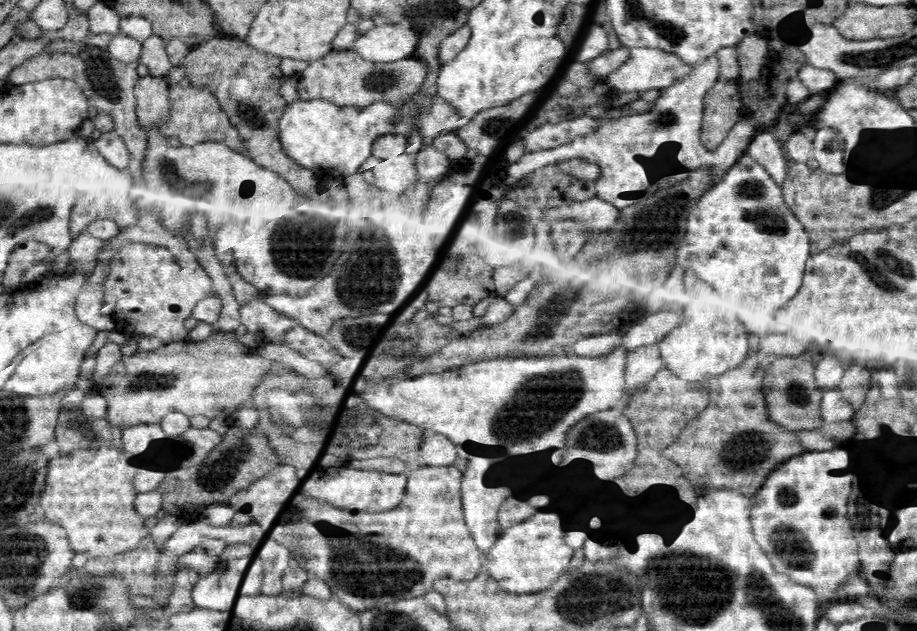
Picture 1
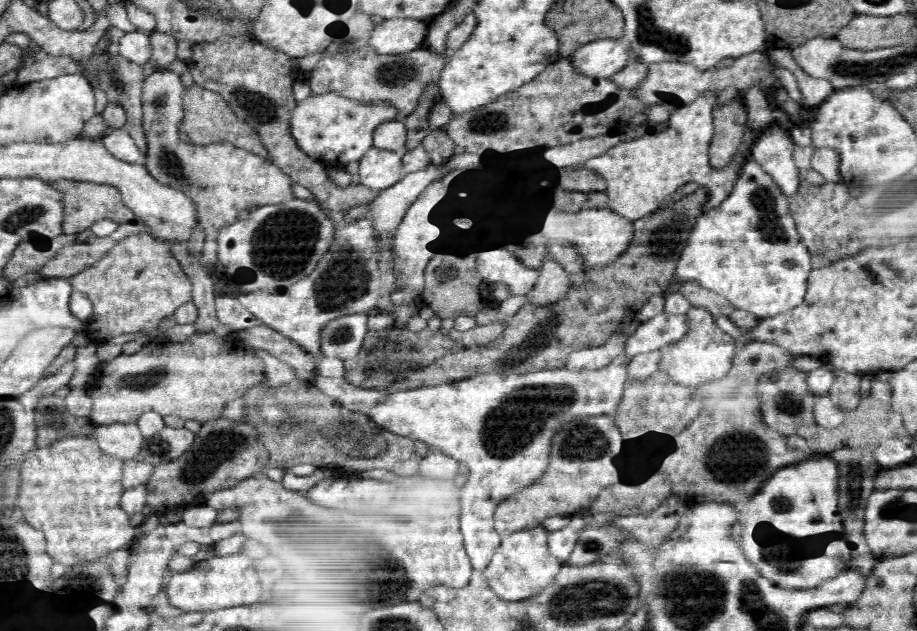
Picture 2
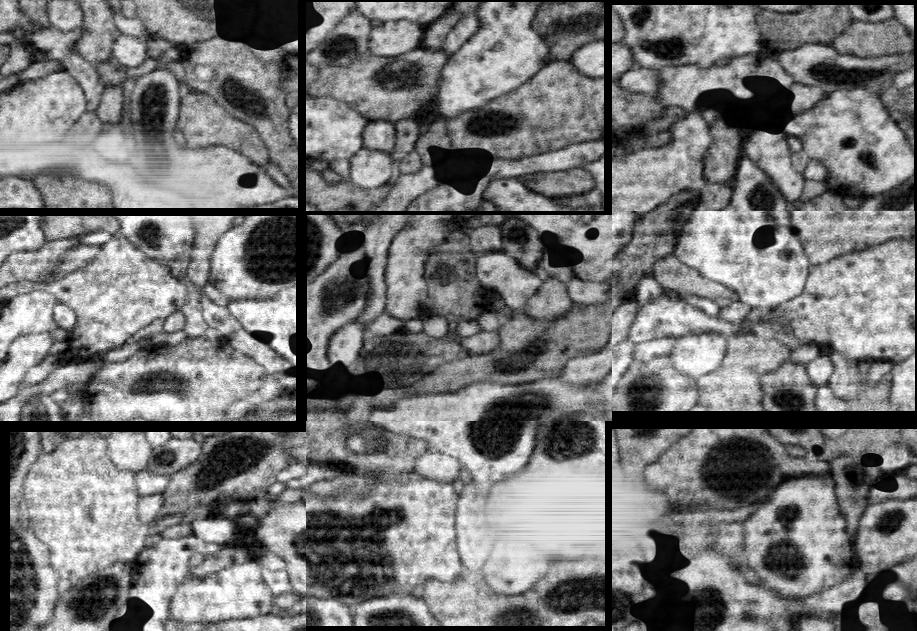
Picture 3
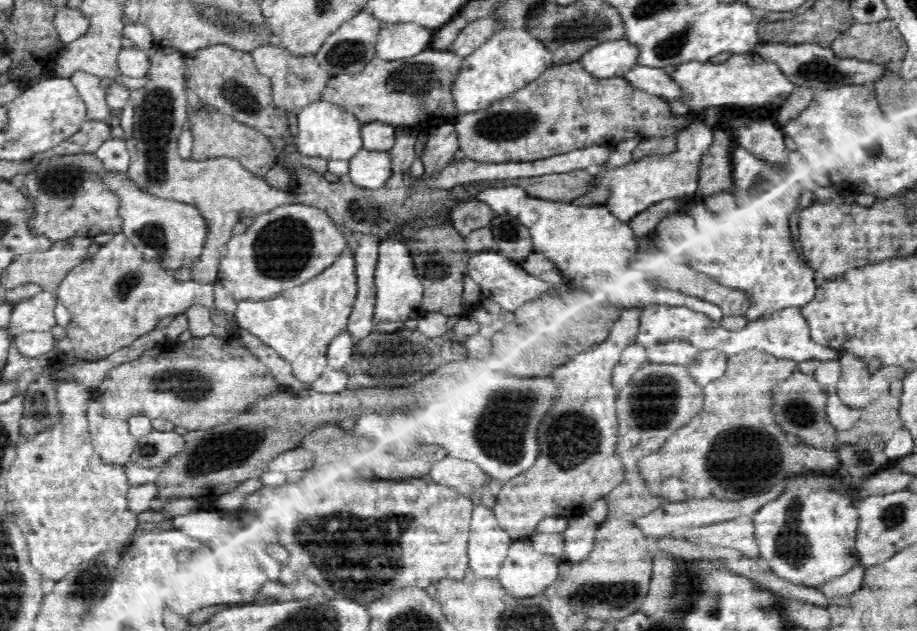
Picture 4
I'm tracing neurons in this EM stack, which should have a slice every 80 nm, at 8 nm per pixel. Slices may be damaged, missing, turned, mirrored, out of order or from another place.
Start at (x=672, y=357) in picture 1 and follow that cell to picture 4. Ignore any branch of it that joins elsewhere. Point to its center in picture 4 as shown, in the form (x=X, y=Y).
(x=708, y=365)

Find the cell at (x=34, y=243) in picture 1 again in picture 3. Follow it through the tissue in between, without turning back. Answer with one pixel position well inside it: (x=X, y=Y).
(x=36, y=265)

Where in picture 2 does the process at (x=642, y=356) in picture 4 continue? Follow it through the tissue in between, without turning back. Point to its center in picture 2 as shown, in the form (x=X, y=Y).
(x=503, y=425)

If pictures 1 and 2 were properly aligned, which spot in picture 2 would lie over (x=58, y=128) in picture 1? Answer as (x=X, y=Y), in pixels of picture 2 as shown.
(x=68, y=122)

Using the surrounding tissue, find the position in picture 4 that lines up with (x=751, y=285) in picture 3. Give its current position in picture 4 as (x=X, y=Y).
(x=758, y=292)

